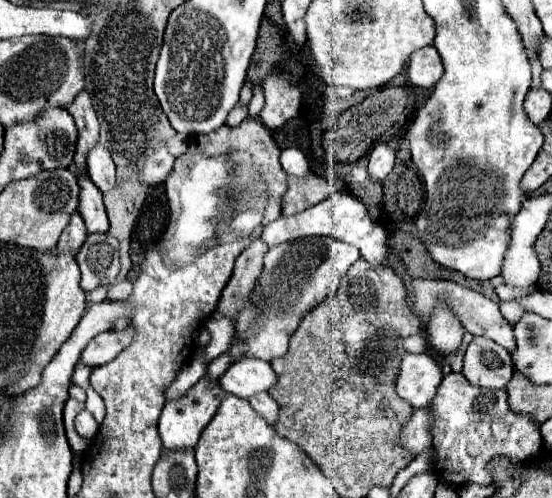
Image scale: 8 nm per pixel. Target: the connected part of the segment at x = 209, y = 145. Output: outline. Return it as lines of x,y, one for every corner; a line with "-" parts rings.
245,118
239,128
217,128
209,134
197,134
189,138
189,148
201,148
201,156
217,156
217,152
233,152
233,148
249,148
253,152
253,164
257,164
257,172
265,176
265,184
269,184
269,222
277,220
281,216
281,200
287,190
285,172
279,164
279,146
271,138
269,130
257,120
257,118

